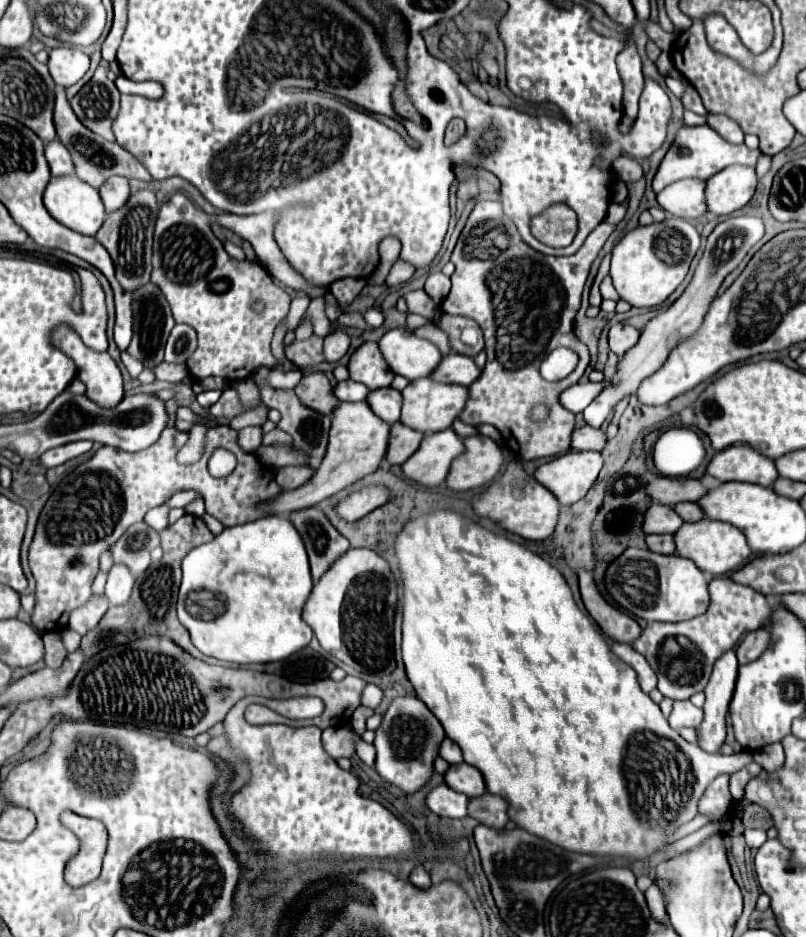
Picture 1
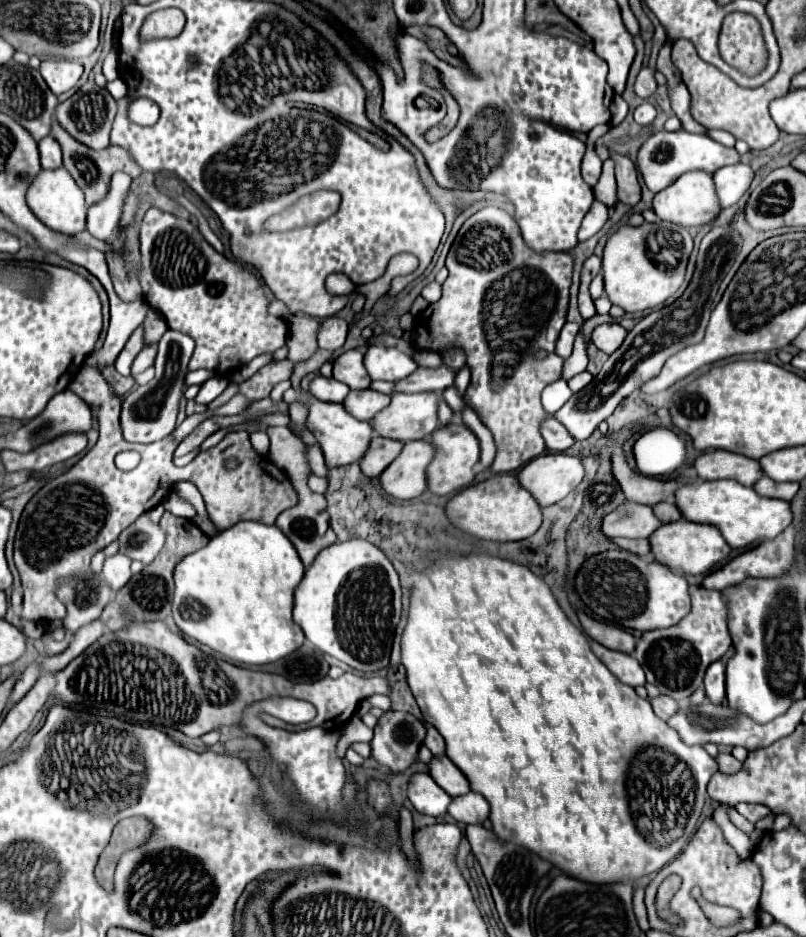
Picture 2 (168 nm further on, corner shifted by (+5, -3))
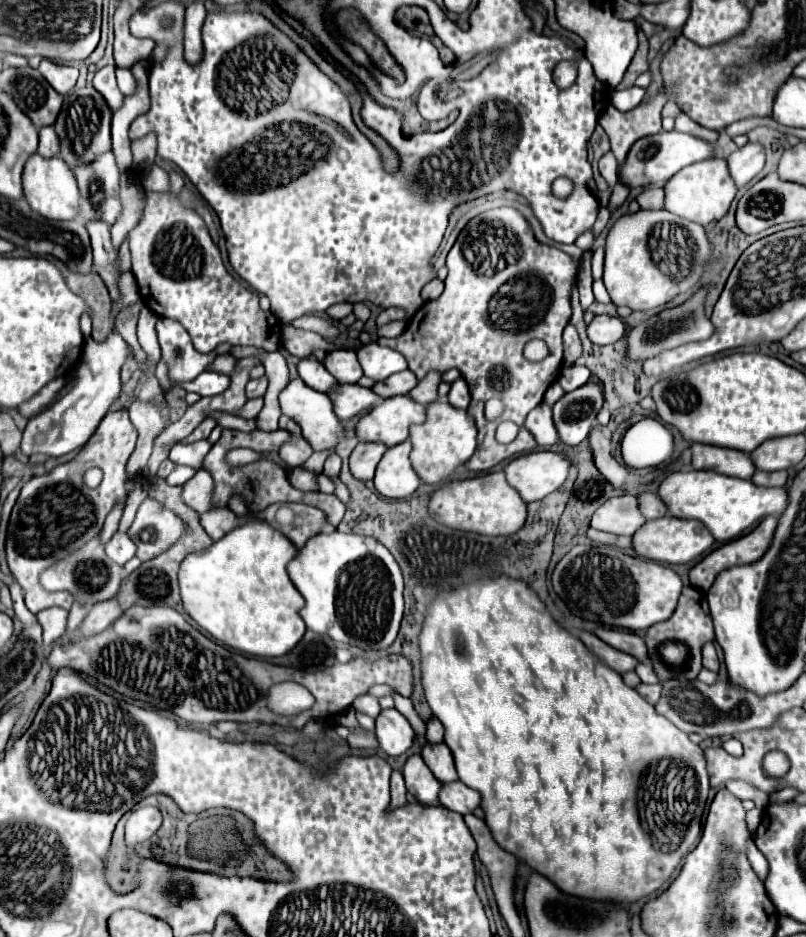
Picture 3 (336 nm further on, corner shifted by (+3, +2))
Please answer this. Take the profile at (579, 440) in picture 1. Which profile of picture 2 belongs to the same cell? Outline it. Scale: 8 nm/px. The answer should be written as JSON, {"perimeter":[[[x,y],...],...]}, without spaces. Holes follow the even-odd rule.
{"perimeter":[[[548,417],[540,423],[540,435],[550,451],[566,451],[574,445],[574,439],[570,439],[570,433],[554,419]]]}

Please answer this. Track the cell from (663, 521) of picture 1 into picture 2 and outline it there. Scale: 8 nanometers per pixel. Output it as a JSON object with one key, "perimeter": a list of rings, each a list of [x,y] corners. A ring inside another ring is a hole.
{"perimeter":[[[622,503],[612,513],[602,519],[602,533],[612,537],[630,537],[630,539],[646,539],[656,527],[662,525],[652,513],[652,507],[640,503]]]}

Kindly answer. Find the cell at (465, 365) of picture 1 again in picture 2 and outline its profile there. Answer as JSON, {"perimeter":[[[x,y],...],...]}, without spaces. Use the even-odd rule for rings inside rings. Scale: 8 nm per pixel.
{"perimeter":[[[442,365],[438,369],[418,367],[406,379],[396,381],[394,393],[422,393],[422,391],[442,393],[446,387],[454,385],[454,377],[456,377],[456,373],[452,369],[448,369],[446,365]]]}

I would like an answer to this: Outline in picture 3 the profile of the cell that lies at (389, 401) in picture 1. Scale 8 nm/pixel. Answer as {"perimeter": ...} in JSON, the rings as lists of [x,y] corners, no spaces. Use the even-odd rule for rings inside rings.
{"perimeter":[[[336,384],[328,396],[334,402],[334,412],[346,422],[354,416],[364,414],[366,410],[374,408],[382,402],[382,398],[372,390],[360,384]]]}

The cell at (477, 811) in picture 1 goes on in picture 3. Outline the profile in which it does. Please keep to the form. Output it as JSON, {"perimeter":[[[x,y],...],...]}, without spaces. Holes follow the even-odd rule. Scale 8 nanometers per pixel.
{"perimeter":[[[452,782],[442,786],[440,804],[458,814],[472,814],[480,808],[480,794],[462,782]]]}

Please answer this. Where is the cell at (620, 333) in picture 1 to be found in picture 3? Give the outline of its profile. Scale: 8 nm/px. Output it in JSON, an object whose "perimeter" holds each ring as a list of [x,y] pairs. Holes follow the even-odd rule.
{"perimeter":[[[594,316],[592,324],[588,326],[588,338],[598,346],[616,344],[624,336],[624,332],[626,332],[624,322],[612,316]]]}

